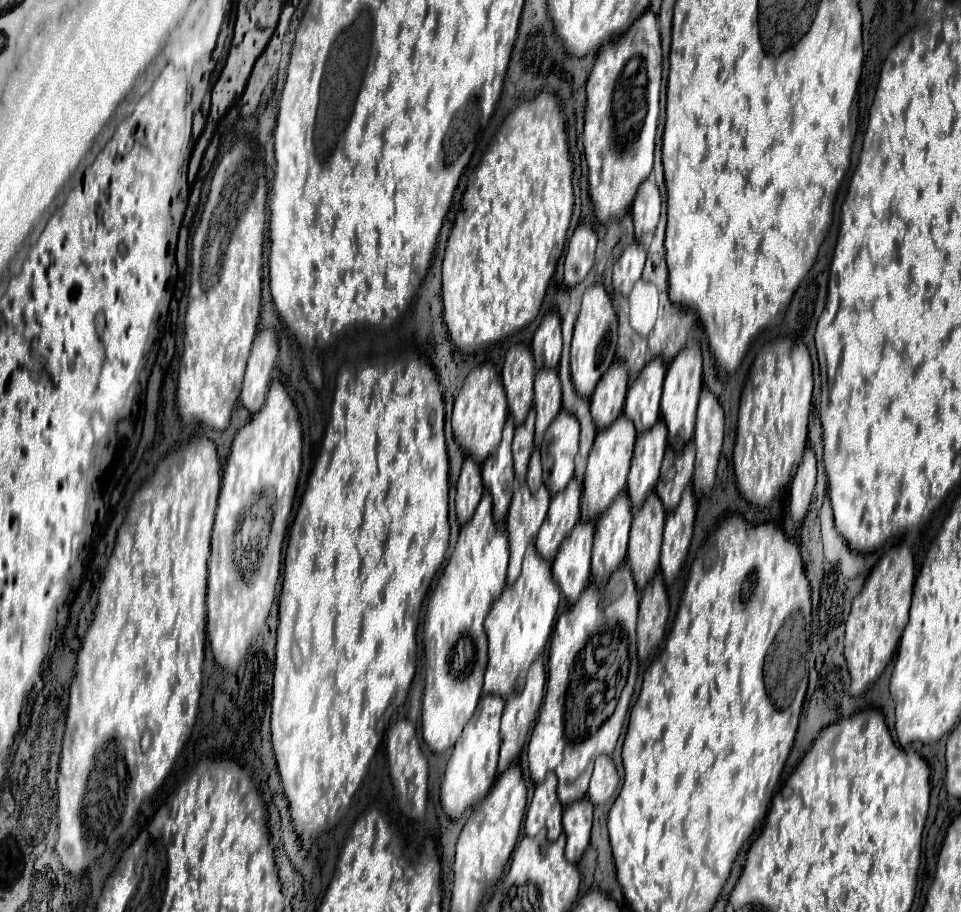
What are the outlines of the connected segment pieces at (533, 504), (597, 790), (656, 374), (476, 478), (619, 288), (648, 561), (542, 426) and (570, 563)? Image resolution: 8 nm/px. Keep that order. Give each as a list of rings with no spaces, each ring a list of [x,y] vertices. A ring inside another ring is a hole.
[[[522,484],[513,492],[506,517],[506,531],[510,543],[508,585],[516,583],[522,569],[524,551],[536,539],[536,533],[546,519],[548,505],[550,493],[546,487],[540,487],[538,493],[533,494],[526,484]]]
[[[600,755],[596,759],[596,767],[594,767],[594,773],[590,779],[588,799],[592,799],[594,805],[606,803],[614,795],[618,781],[620,781],[620,777],[618,777],[614,761],[608,755]]]
[[[658,357],[650,361],[640,377],[630,385],[624,415],[634,423],[636,433],[648,431],[660,419],[660,395],[666,377],[666,365]]]
[[[466,457],[458,479],[458,487],[456,487],[456,517],[460,525],[472,519],[482,493],[484,493],[484,487],[480,477],[480,465],[472,457]]]
[[[632,243],[630,247],[624,249],[624,253],[614,265],[612,285],[614,285],[616,295],[624,295],[624,297],[630,295],[634,283],[642,275],[644,261],[646,261],[646,249],[640,243]]]
[[[652,493],[642,509],[634,513],[626,563],[632,569],[638,591],[644,591],[648,579],[652,579],[652,575],[658,571],[664,519],[666,511],[656,493]]]
[[[540,369],[534,379],[534,409],[536,409],[536,447],[540,447],[548,425],[562,409],[562,391],[556,369]]]
[[[580,521],[564,539],[552,563],[552,575],[562,595],[570,605],[578,601],[590,583],[590,555],[592,555],[594,523]]]

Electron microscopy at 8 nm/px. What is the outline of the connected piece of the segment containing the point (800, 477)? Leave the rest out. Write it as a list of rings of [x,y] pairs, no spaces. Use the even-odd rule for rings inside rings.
[[[806,447],[804,459],[790,485],[790,513],[796,523],[802,523],[808,513],[814,485],[816,485],[816,457],[814,457],[814,451]]]

